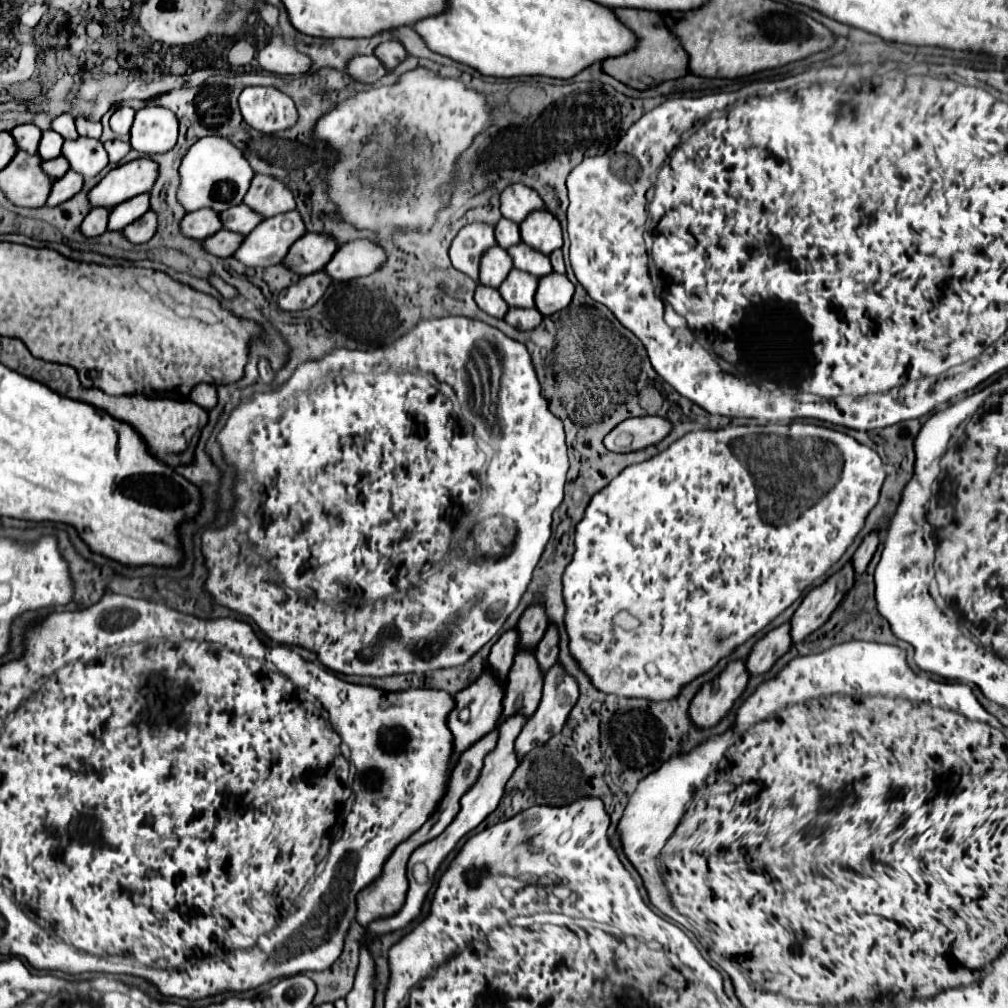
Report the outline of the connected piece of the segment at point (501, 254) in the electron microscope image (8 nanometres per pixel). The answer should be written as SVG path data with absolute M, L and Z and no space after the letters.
M501 246L487 248L481 256L479 282L483 286L499 288L499 284L507 278L511 268L513 268L513 262L511 262L511 256L507 254L507 250L503 250Z

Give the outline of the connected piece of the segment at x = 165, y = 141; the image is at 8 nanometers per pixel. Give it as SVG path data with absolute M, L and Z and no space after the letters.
M141 108L131 128L131 146L145 156L167 152L177 142L177 118L167 108Z

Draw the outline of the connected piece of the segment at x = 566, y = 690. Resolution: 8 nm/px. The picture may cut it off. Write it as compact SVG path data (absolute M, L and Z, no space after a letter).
M557 662L555 666L551 666L551 670L547 670L545 674L545 682L543 682L543 698L541 698L541 704L539 708L535 710L535 714L527 720L527 724L523 726L521 734L517 736L517 742L515 742L515 748L517 748L517 758L521 760L527 752L531 752L533 748L545 744L553 734L559 734L559 730L563 728L571 708L575 706L579 698L579 684L575 678L571 678L563 666Z

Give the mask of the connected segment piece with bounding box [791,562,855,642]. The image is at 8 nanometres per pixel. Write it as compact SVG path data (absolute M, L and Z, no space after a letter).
M847 562L839 572L835 572L823 584L807 592L807 596L801 600L799 608L791 618L793 642L801 642L805 636L809 636L827 622L827 618L841 602L845 592L853 586L853 580L855 580L855 570L853 564Z

